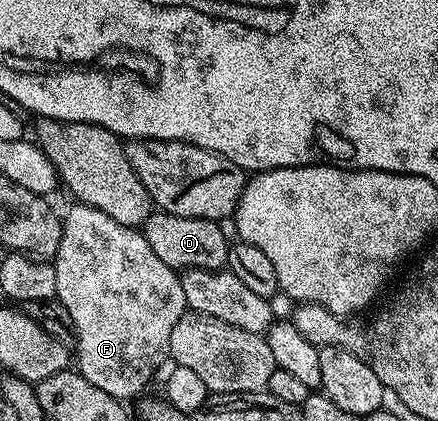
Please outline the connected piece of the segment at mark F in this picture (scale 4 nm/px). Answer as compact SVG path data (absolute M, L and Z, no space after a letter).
M75 203L73 207L74 209L70 213L65 213L62 221L60 246L58 247L58 252L52 258L52 263L56 270L56 300L63 304L65 310L68 310L68 315L71 319L70 328L74 332L75 338L78 339L76 368L84 378L88 378L88 382L92 382L92 386L96 386L99 390L104 390L104 394L112 394L112 398L123 402L129 402L130 399L133 401L145 393L142 391L145 390L146 383L149 380L153 381L157 377L158 368L170 355L172 329L176 326L176 322L180 322L182 315L188 311L186 299L184 298L184 286L179 273L175 269L164 266L164 262L160 262L160 258L156 258L156 254L152 254L152 246L148 246L146 237L142 235L139 229L124 226L120 222L116 222L116 218L108 218L108 214L104 214L87 204Z

